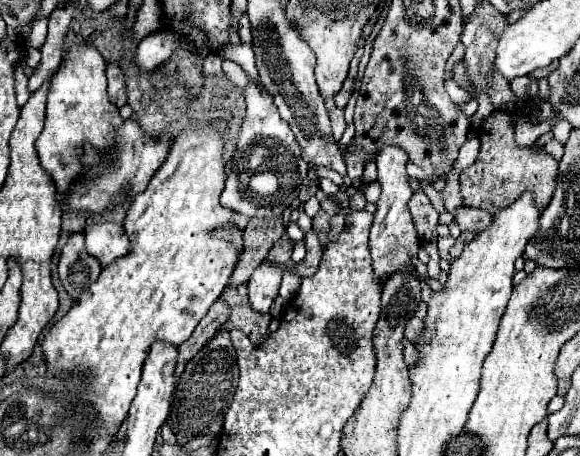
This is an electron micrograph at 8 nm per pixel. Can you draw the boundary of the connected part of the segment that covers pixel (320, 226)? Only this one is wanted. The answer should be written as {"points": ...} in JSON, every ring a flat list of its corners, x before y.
{"points":[[320,209,318,215,312,219,312,231,316,235,320,235,320,233,330,235,330,215,324,209]]}

